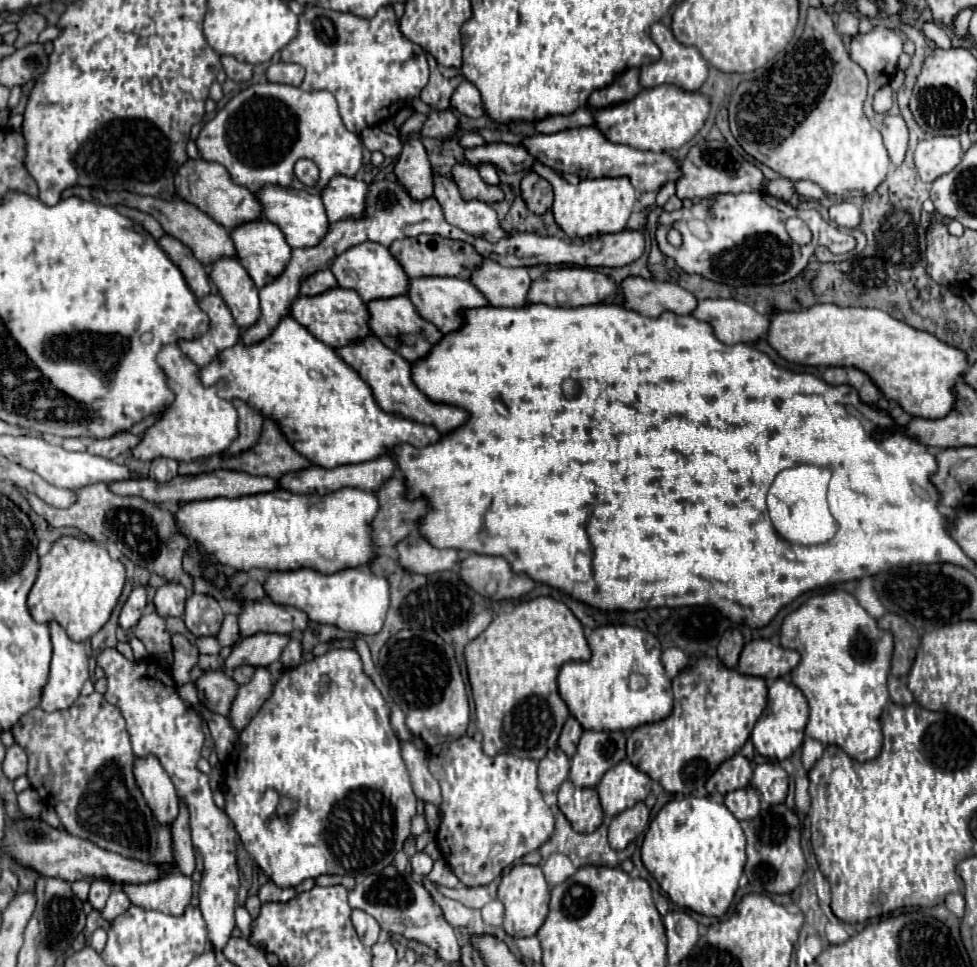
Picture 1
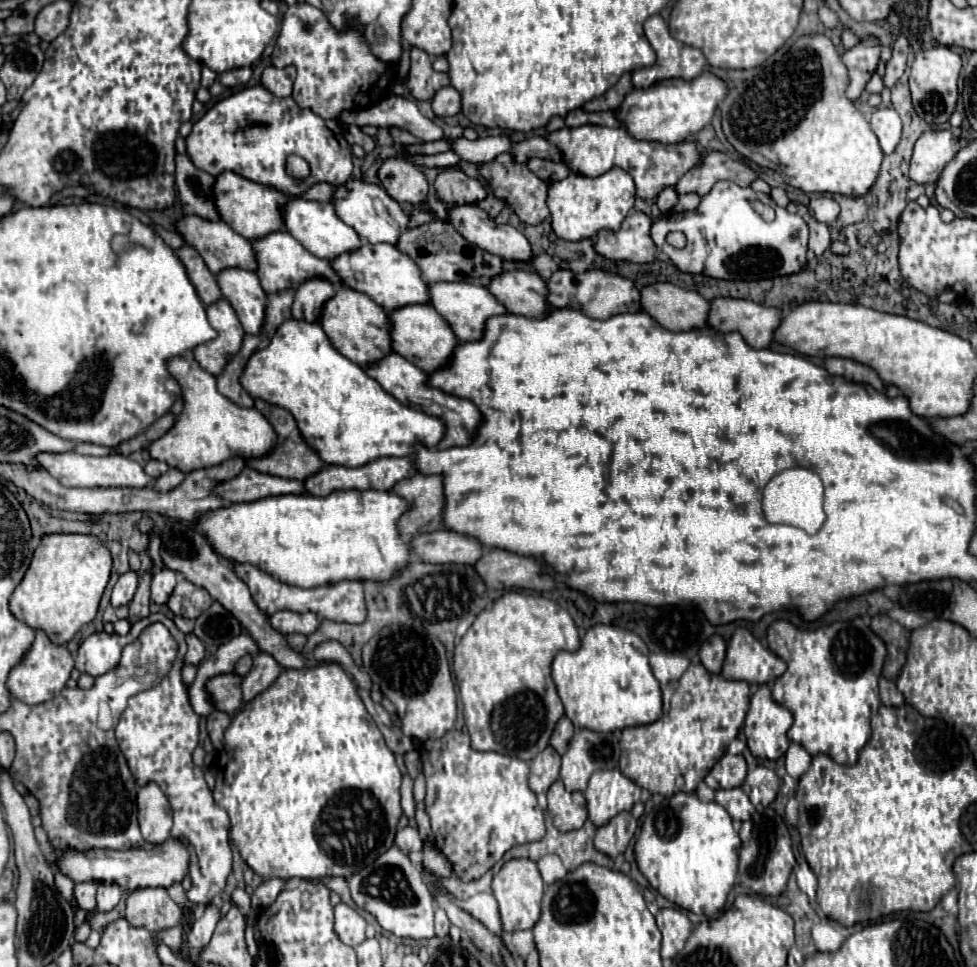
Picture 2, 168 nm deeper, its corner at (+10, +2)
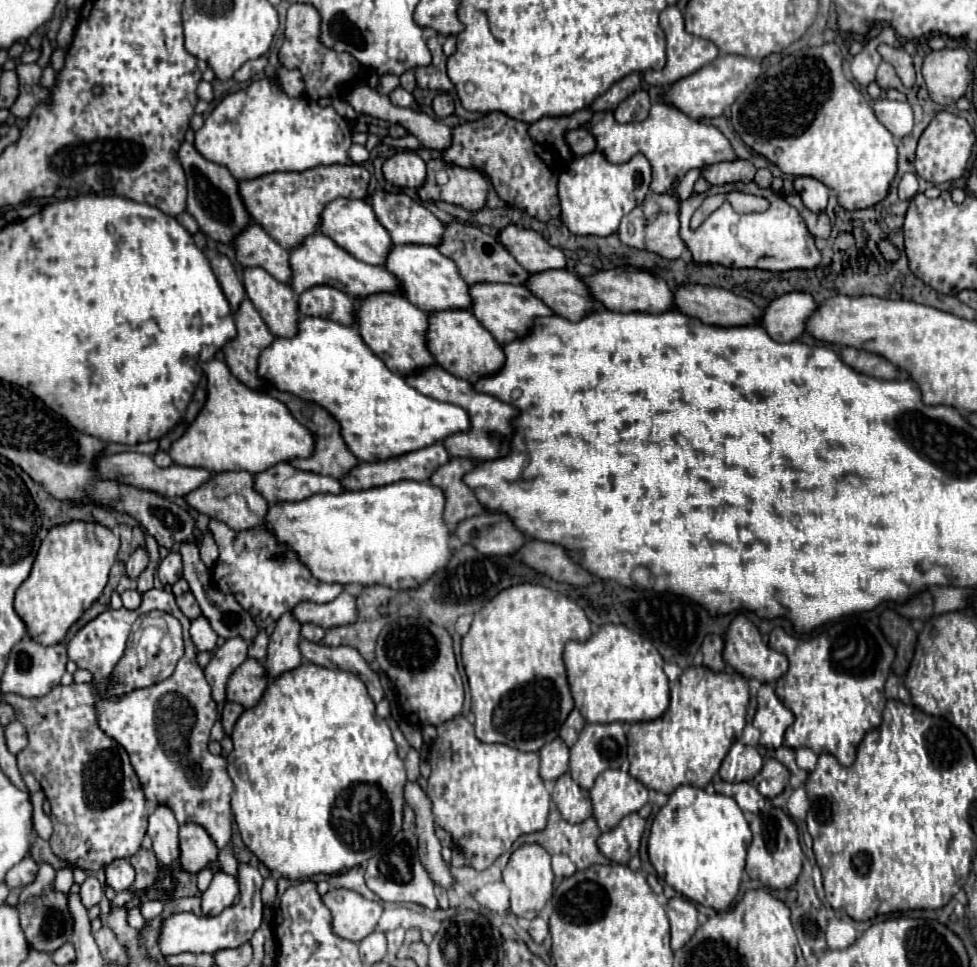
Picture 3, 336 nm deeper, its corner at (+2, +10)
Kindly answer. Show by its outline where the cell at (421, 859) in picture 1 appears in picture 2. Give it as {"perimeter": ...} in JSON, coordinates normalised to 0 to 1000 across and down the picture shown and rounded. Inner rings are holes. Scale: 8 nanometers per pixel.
{"perimeter":[[[414,855],[405,861],[405,874],[416,882],[430,882],[432,880],[432,868],[424,855]]]}

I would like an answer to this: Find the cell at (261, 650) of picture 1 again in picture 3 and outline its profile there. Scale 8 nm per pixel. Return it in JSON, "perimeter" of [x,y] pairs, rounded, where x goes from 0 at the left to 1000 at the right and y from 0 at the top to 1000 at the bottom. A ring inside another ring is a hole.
{"perimeter":[[[248,659],[233,661],[227,669],[223,669],[211,688],[209,696],[217,710],[217,721],[221,727],[231,723],[231,706],[235,698],[254,681],[254,665]]]}

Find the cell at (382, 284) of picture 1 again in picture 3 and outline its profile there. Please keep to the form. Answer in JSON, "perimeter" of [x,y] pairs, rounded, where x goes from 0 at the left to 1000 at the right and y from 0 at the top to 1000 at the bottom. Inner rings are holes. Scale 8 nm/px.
{"perimeter":[[[405,253],[395,268],[395,276],[407,286],[414,307],[426,313],[436,324],[459,320],[481,320],[481,295],[471,286],[467,272],[440,253]]]}

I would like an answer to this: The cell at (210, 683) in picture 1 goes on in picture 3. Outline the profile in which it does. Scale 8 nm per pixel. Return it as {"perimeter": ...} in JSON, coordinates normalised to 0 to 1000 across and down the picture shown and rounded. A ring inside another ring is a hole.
{"perimeter":[[[252,681],[233,704],[233,710],[231,710],[233,725],[246,727],[252,733],[260,731],[266,725],[268,717],[272,715],[274,706],[276,706],[276,700],[270,688],[266,684]]]}

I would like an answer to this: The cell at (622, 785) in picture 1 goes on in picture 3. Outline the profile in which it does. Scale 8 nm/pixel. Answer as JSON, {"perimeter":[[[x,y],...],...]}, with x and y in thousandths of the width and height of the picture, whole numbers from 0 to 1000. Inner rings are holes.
{"perimeter":[[[622,795],[612,801],[604,824],[614,859],[624,859],[637,845],[655,839],[663,830],[663,816],[643,799]]]}

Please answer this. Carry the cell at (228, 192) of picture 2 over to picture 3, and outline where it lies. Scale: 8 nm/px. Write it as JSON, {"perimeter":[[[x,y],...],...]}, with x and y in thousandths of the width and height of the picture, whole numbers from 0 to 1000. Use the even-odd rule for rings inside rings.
{"perimeter":[[[325,171],[321,175],[313,177],[282,177],[268,181],[264,185],[248,187],[246,189],[246,202],[248,208],[258,222],[258,226],[268,233],[268,237],[285,249],[291,257],[303,257],[311,251],[311,247],[328,237],[328,222],[332,214],[346,206],[373,206],[377,204],[377,191],[379,191],[379,179],[371,171]]]}

